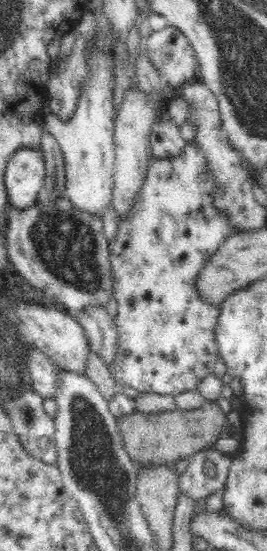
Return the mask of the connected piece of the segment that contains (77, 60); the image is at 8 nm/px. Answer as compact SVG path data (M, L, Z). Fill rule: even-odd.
M71 28L67 34L63 34L61 42L63 59L60 55L51 60L49 74L45 78L45 94L49 99L56 98L61 107L59 118L67 120L75 111L75 102L79 96L79 82L87 74L87 63L85 63L85 44L83 40L77 40L78 29ZM77 40L77 54L69 50Z

